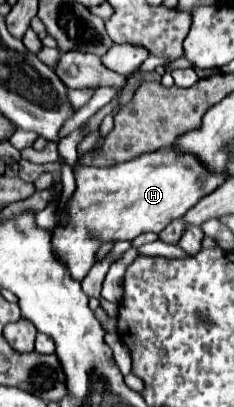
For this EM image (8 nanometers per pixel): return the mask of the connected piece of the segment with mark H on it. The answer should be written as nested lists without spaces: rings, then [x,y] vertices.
[[[157,150],[143,156],[137,156],[129,162],[111,166],[111,168],[95,168],[95,166],[79,166],[79,186],[73,192],[73,196],[67,200],[67,204],[61,208],[57,206],[57,226],[51,230],[51,246],[57,258],[69,268],[71,276],[75,280],[83,280],[91,266],[95,264],[97,250],[107,242],[117,240],[133,240],[135,236],[143,232],[155,232],[159,234],[173,218],[179,218],[189,208],[193,208],[205,194],[209,174],[207,170],[193,158],[193,156],[181,156],[173,150]]]

